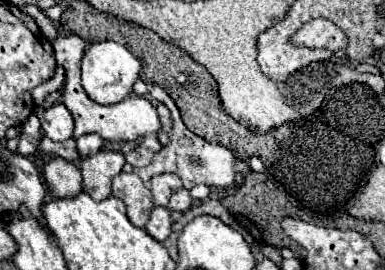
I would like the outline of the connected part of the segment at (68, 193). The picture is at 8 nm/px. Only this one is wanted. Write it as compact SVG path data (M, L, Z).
M53 157L43 167L43 179L55 197L75 197L83 191L79 167L61 157Z

